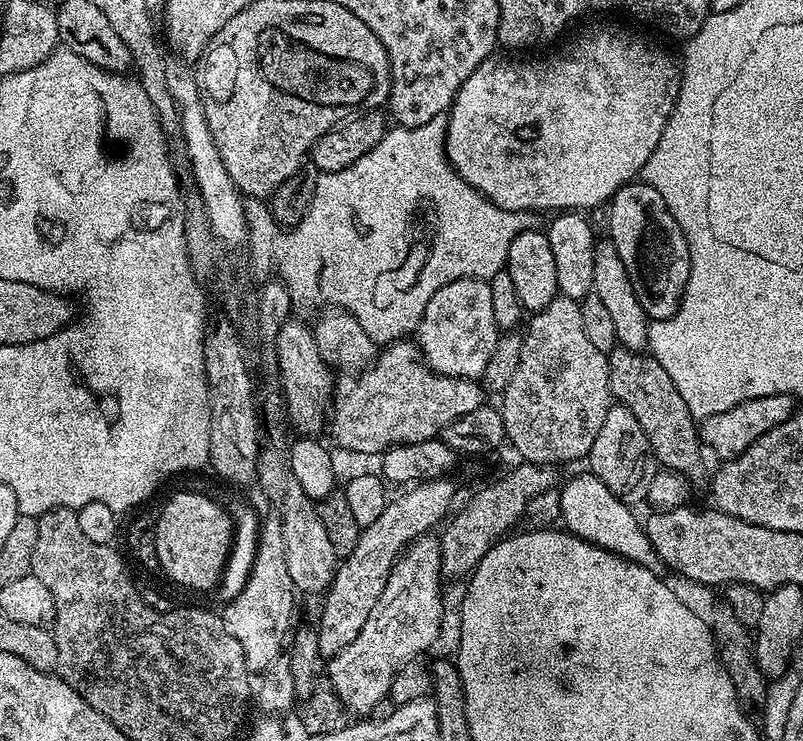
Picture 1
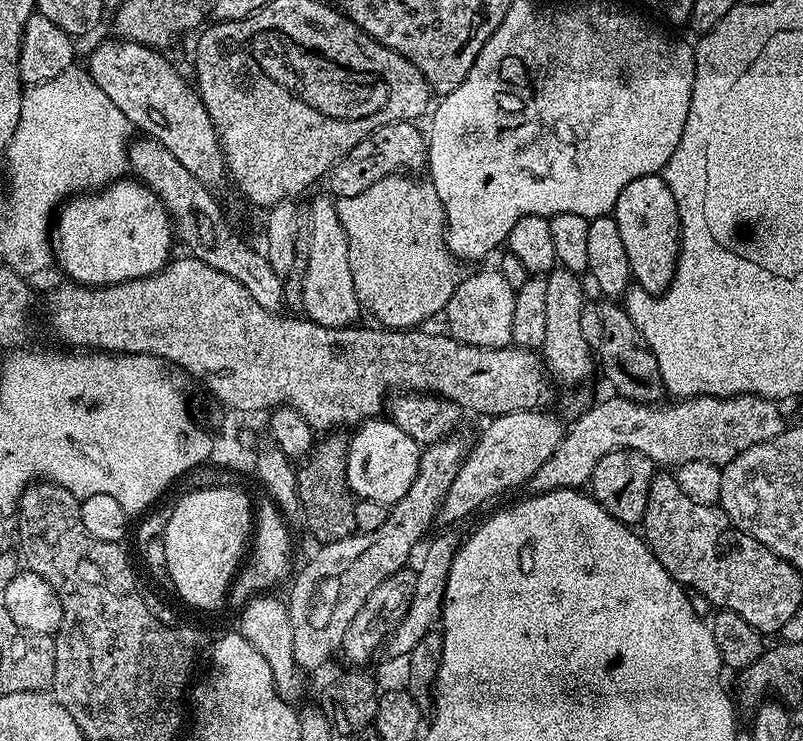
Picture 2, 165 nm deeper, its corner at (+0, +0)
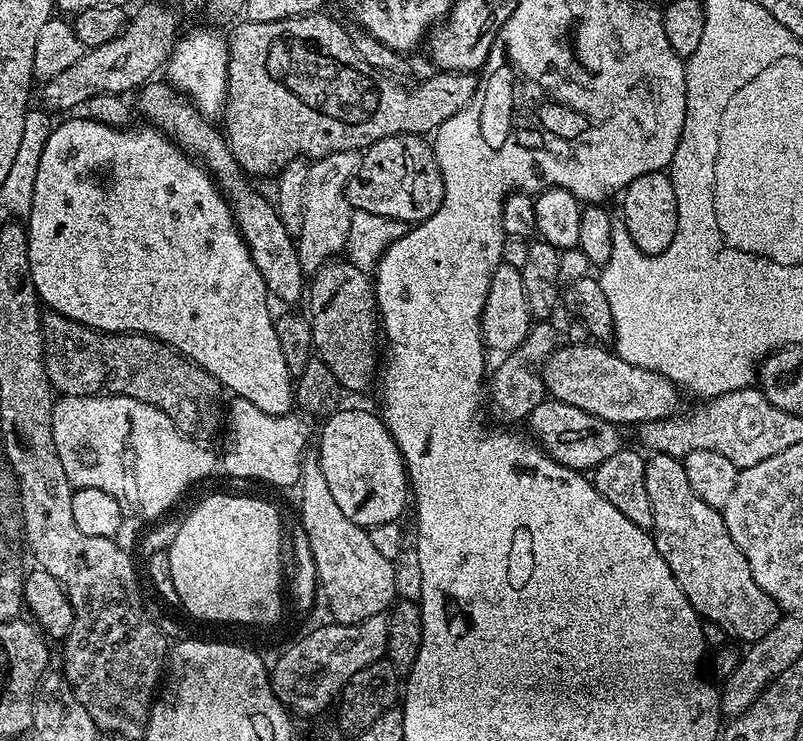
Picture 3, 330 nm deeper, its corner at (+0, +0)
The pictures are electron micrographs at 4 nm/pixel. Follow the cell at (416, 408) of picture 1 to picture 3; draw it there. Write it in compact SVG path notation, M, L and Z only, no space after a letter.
M571 342L557 347L556 351L548 355L544 362L542 375L544 377L544 386L547 395L553 400L561 400L570 406L578 406L578 410L586 410L586 414L594 414L606 422L617 426L625 426L632 422L638 423L638 426L651 424L653 420L664 420L668 416L677 415L680 404L681 389L677 388L670 378L658 374L649 368L634 366L626 362L621 356L616 355L615 351L608 352L596 342L587 344L573 344Z

